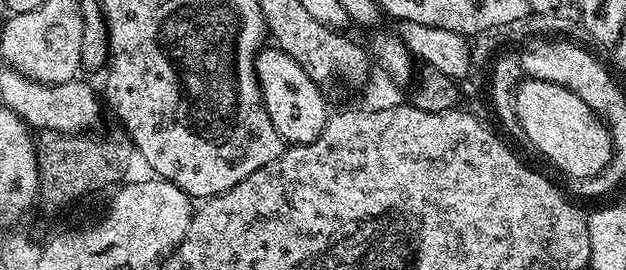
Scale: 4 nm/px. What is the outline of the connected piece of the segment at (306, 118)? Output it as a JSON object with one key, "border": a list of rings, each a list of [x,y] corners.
{"border":[[[277,48],[263,49],[259,53],[256,63],[258,67],[258,83],[262,86],[262,102],[266,105],[272,126],[276,128],[283,143],[290,146],[303,146],[312,140],[316,140],[326,127],[326,121],[329,120],[332,113],[331,107],[326,107],[326,98],[322,95],[319,83],[312,76],[308,76],[308,72],[304,72],[304,68],[300,68],[300,64],[296,64],[296,60],[292,60],[292,56],[288,56],[285,50]]]}

